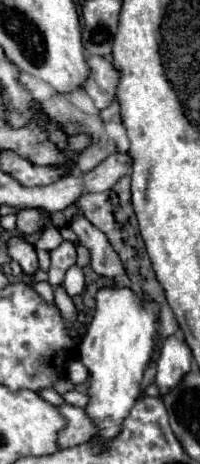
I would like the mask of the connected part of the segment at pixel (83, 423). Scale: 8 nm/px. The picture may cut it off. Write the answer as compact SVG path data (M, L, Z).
M65 404L59 406L59 412L67 418L67 428L59 434L59 448L71 448L83 444L99 432L97 424L87 416L85 408Z

